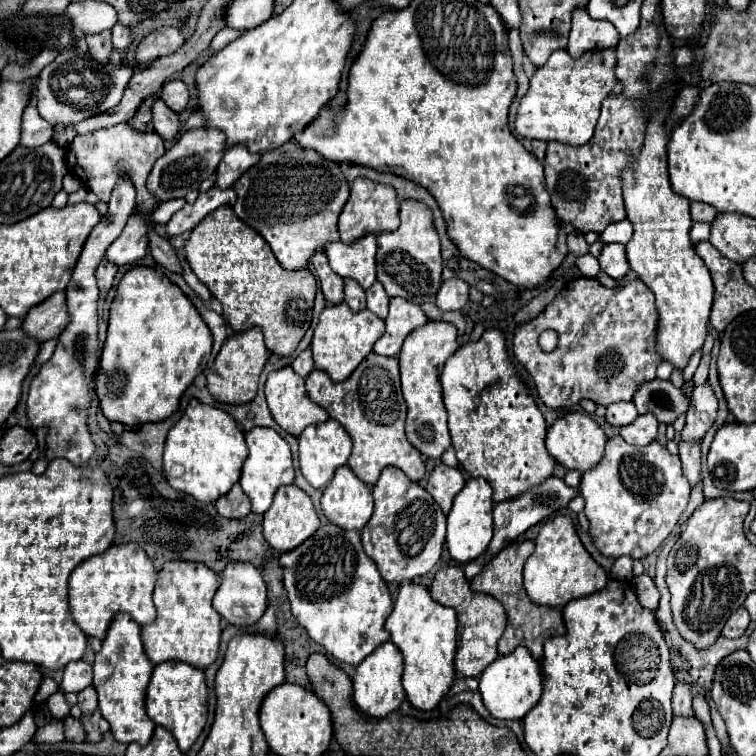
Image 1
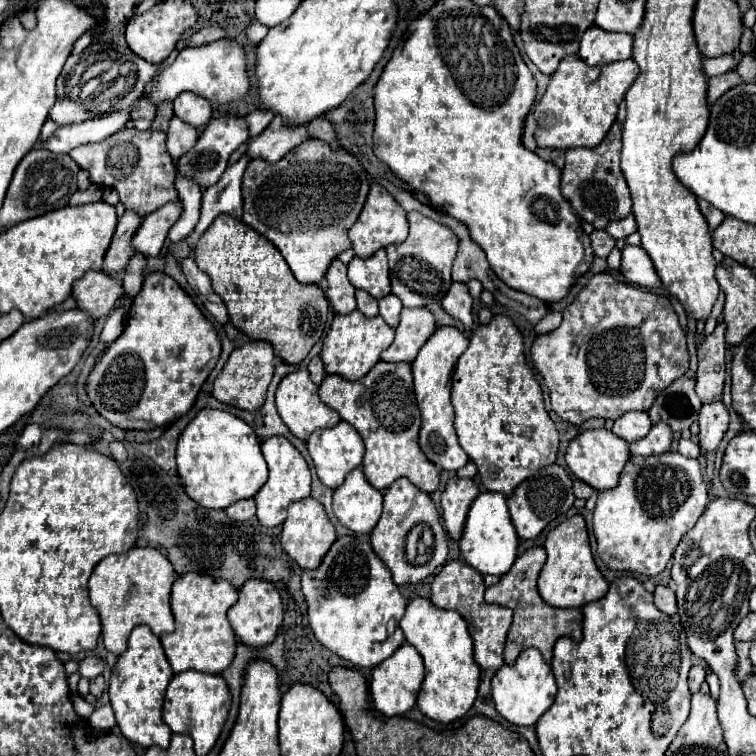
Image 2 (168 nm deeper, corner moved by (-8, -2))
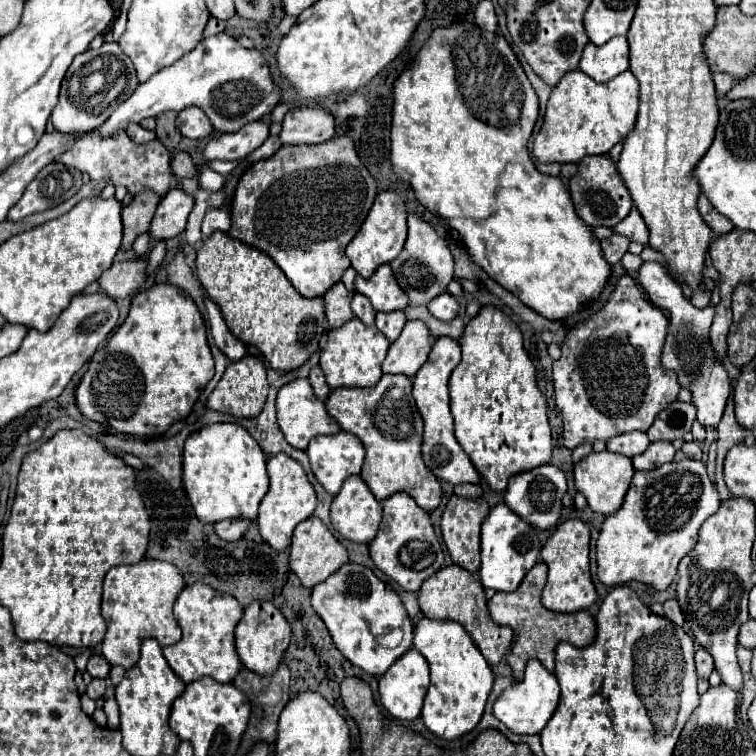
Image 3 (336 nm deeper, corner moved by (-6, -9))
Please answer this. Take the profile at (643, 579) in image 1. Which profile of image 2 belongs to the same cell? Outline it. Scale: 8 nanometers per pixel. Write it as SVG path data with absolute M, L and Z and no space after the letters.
M656 586L654 604L664 614L670 614L670 616L676 614L676 594L674 594L674 590L668 588L668 586Z

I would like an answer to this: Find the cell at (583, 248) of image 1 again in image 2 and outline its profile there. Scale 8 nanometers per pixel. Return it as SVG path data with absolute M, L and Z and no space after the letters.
M594 230L590 238L592 238L594 254L600 256L600 258L606 258L606 256L612 252L612 248L616 246L616 240L610 238L610 236L606 234L606 230Z

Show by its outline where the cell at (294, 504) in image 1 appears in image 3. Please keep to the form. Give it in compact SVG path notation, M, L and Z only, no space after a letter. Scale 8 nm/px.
M312 515L310 519L298 523L290 543L290 567L298 575L304 587L310 589L316 583L328 579L328 575L332 575L344 561L348 561L348 553L344 545L332 535L332 531L318 517Z

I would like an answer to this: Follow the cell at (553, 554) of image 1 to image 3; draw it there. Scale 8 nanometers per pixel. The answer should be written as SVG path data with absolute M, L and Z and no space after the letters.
M568 519L556 527L542 547L542 561L548 565L548 581L542 591L542 605L556 613L574 613L596 603L598 593L590 577L590 529L582 519Z

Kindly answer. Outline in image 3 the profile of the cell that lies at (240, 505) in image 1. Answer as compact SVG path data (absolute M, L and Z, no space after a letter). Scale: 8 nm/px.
M226 519L226 521L216 523L214 529L216 529L216 533L222 539L226 539L226 541L238 541L250 525L252 525L252 521L248 521L248 519L232 519L232 521Z

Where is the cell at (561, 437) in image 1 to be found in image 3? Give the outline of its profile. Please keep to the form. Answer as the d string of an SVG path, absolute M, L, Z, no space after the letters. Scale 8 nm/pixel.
M592 451L590 455L586 455L584 459L580 459L576 465L574 465L574 483L576 483L576 489L586 497L588 505L602 513L602 515L608 515L608 513L614 513L620 505L622 505L622 499L630 487L630 479L634 475L634 467L632 467L632 461L624 455L618 455L618 453L610 453L610 451Z

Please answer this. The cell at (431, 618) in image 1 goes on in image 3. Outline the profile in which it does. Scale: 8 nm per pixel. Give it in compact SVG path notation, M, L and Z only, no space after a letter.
M422 617L414 625L412 643L414 649L420 651L430 665L430 687L422 707L422 719L426 727L442 739L456 739L472 731L484 713L494 673L470 635L460 623L432 621L428 617Z

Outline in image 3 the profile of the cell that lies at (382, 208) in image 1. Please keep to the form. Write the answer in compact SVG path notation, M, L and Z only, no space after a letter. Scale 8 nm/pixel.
M382 191L376 195L376 201L362 223L358 235L346 247L346 255L352 261L352 267L362 277L370 277L382 263L390 263L404 247L406 241L406 207L404 201L394 191Z

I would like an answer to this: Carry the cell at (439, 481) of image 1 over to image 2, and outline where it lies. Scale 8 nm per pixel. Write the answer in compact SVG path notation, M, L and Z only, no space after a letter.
M452 478L442 492L442 520L446 532L458 542L464 532L464 522L470 510L470 504L480 494L480 488L474 480Z

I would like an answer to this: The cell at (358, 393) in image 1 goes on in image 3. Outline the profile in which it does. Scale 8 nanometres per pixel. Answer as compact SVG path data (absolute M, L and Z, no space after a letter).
M382 375L382 379L368 389L352 389L352 387L332 389L324 403L326 411L336 419L336 423L364 443L366 459L360 475L378 501L390 497L396 491L404 491L424 511L432 511L438 507L442 491L438 479L432 475L430 469L424 467L424 461L420 457L422 417L414 407L412 381L406 375Z

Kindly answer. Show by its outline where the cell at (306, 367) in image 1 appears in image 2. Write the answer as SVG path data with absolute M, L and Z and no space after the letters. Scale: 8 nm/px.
M314 356L314 358L310 360L310 364L308 364L308 372L310 372L310 378L312 378L316 384L320 384L320 382L324 380L324 366L322 366L320 356Z

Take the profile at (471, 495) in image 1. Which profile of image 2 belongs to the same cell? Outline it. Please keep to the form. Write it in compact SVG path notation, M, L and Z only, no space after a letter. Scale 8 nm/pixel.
M482 492L474 502L466 518L464 534L460 540L460 552L466 558L470 566L474 566L482 574L496 574L504 576L510 572L516 556L518 556L518 544L520 538L516 534L516 528L512 524L508 506L506 506L506 496L496 494L496 492Z

